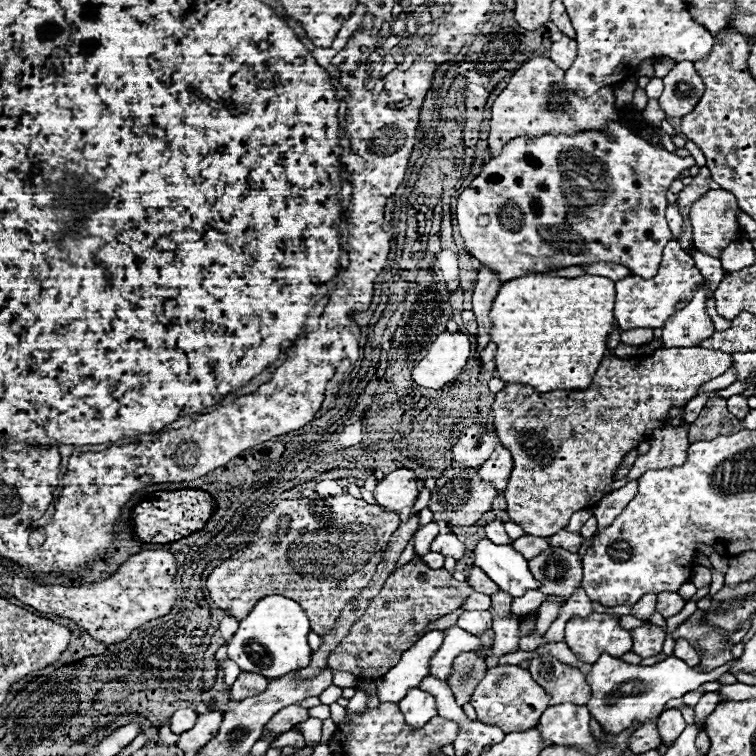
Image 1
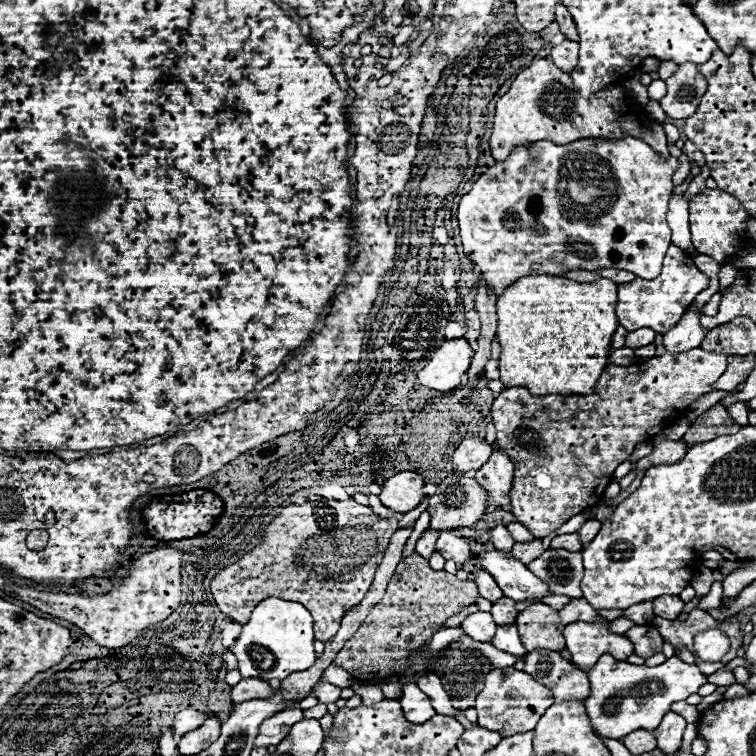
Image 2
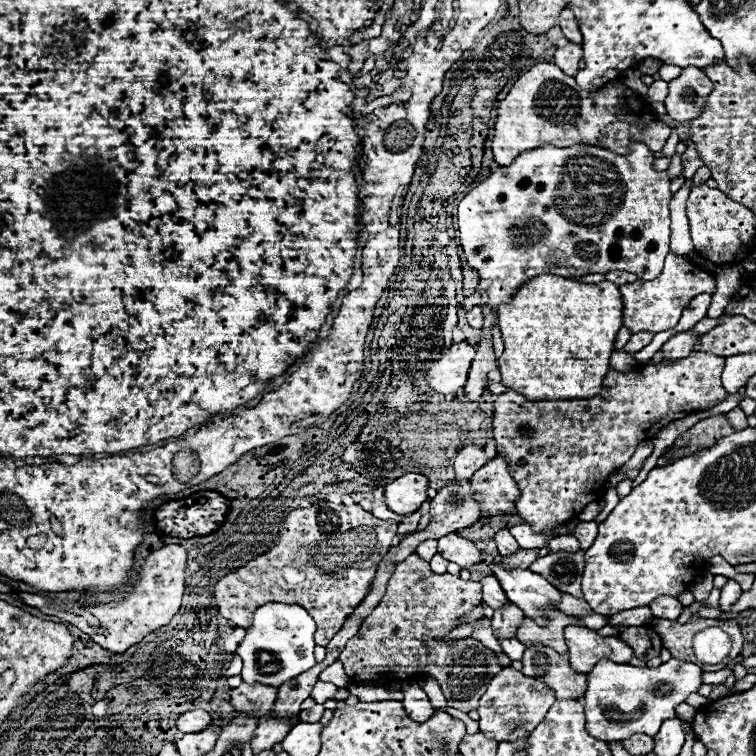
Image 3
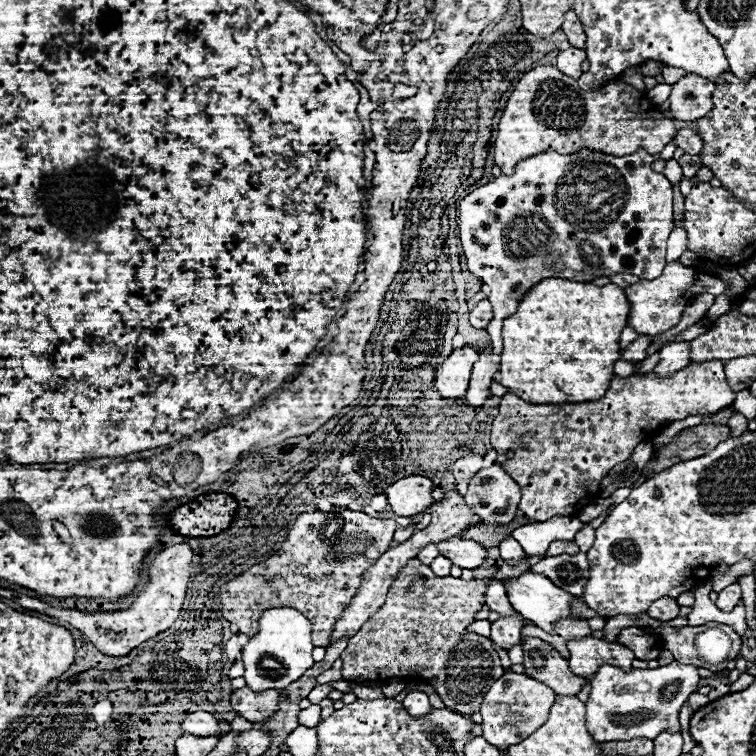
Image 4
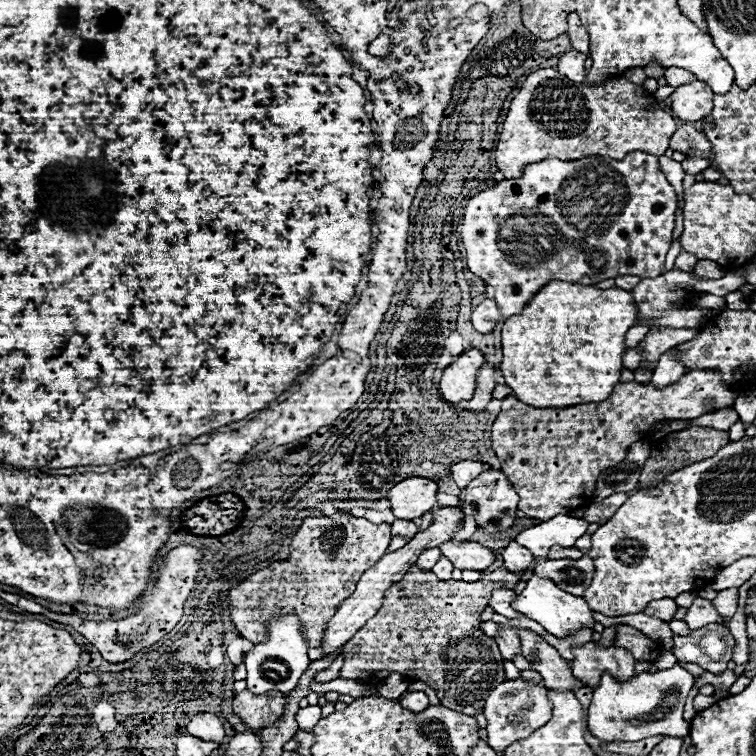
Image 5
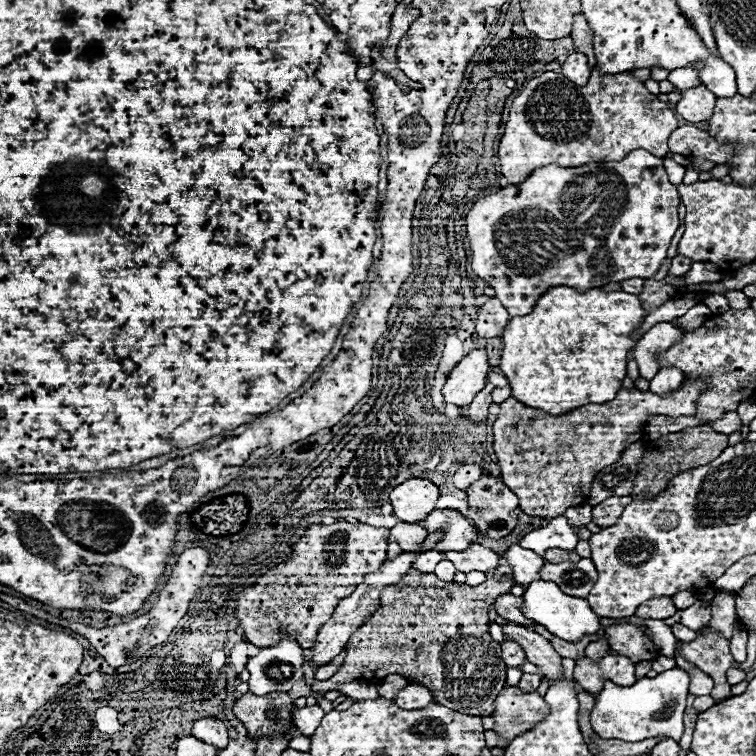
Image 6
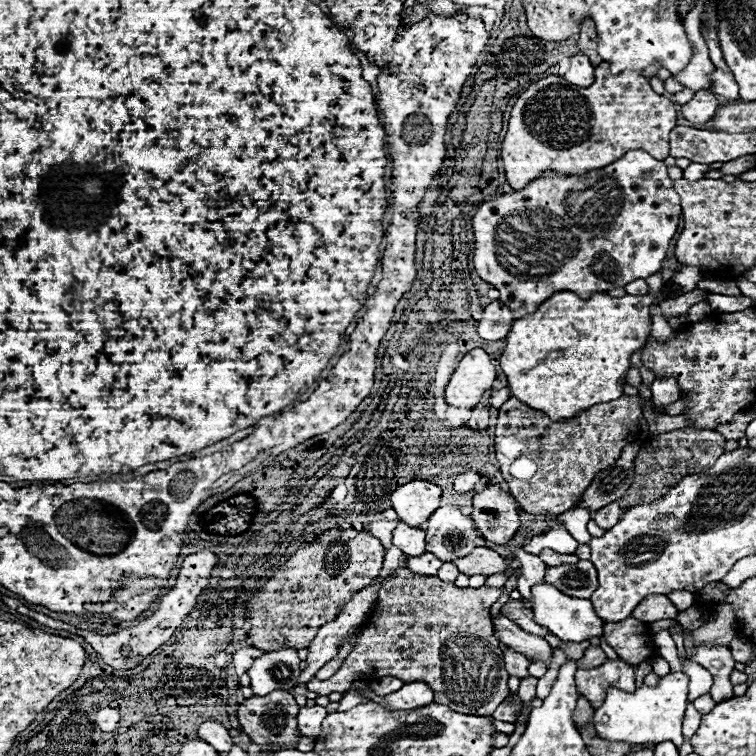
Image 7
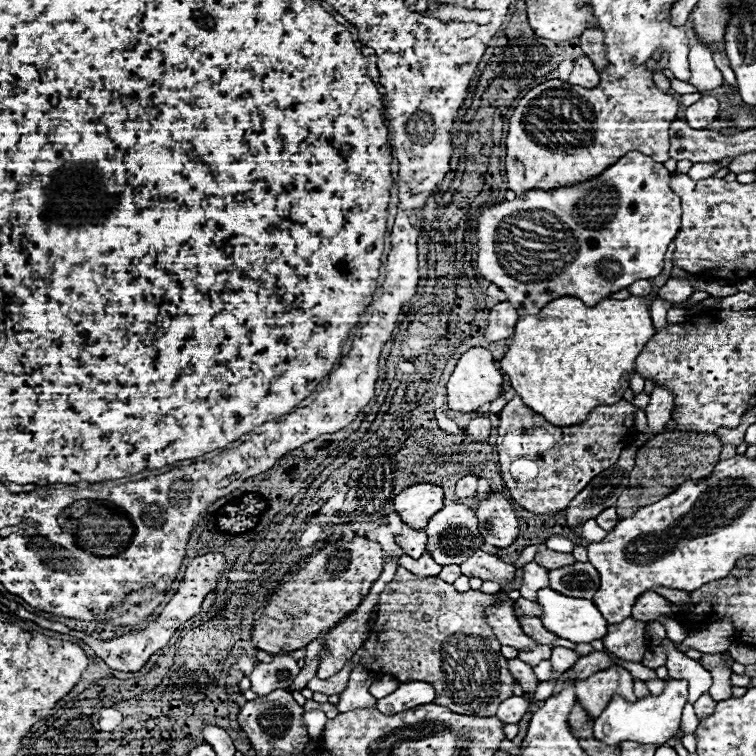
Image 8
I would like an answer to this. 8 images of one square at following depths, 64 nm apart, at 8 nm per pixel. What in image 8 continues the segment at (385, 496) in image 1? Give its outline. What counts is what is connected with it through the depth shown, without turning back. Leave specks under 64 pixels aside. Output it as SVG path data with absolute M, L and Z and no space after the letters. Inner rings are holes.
M414 484L410 488L404 488L394 498L394 506L402 522L414 530L424 530L428 520L440 512L440 508L444 508L444 494L440 486Z

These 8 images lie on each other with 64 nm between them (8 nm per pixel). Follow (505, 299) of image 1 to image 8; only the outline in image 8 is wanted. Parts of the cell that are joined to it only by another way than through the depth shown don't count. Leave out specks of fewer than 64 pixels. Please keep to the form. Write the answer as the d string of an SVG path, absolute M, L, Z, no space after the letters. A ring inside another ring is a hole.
M562 296L546 304L538 314L524 316L516 324L512 346L500 360L502 370L508 374L512 388L522 402L544 416L550 424L576 426L588 420L588 414L602 404L616 404L630 386L630 378L636 370L636 358L644 350L646 342L654 336L652 318L648 314L648 302L644 298L628 300L602 300L594 308L588 308L582 300Z

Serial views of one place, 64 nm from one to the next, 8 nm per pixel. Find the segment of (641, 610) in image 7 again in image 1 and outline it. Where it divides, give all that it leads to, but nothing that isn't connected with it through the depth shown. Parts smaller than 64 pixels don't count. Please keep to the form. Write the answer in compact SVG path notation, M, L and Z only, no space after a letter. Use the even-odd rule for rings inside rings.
M664 592L664 594L658 594L656 612L660 612L664 618L672 618L672 616L676 616L684 608L684 604L686 604L686 600L680 598L678 594Z

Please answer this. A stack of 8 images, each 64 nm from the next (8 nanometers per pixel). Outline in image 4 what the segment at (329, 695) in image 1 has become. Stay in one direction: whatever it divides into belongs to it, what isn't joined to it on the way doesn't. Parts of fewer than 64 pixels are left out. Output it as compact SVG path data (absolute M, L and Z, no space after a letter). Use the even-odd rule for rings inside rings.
M322 684L322 686L316 686L310 694L308 694L308 700L312 702L312 704L318 704L320 700L324 700L324 698L328 698L328 694L332 692L332 688L328 686L328 684Z

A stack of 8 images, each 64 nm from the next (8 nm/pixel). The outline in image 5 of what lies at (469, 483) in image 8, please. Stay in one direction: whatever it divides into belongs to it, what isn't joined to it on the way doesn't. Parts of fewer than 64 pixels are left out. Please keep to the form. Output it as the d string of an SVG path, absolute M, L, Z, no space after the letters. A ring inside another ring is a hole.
M462 460L454 464L452 468L452 478L458 484L458 488L466 488L468 482L472 482L480 472L484 470L482 462L472 462L472 460Z

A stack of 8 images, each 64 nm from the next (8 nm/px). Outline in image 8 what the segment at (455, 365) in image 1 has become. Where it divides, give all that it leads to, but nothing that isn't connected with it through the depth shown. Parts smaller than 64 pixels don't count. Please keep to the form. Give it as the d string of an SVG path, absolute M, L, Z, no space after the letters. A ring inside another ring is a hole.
M476 346L458 360L448 380L448 408L454 412L462 412L462 414L486 412L490 408L488 404L502 394L502 384L504 384L504 376L496 368L492 354L486 348Z

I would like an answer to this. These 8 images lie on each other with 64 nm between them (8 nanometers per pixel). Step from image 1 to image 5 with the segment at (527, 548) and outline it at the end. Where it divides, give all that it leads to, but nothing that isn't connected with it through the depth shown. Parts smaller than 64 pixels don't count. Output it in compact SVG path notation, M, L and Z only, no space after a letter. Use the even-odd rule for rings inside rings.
M412 564L406 576L384 592L382 608L342 648L346 660L338 678L366 682L368 676L376 682L398 672L434 688L442 706L468 716L482 714L490 692L506 680L498 644L480 628L482 612L496 588L512 590L518 580L520 576L506 568L490 572L480 582L438 580Z

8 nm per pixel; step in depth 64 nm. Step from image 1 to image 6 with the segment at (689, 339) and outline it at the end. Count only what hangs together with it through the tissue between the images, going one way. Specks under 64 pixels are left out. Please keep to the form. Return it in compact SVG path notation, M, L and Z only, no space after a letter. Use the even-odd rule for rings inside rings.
M660 368L658 374L650 380L650 390L660 394L660 396L668 396L670 392L678 390L682 384L682 372L678 368Z

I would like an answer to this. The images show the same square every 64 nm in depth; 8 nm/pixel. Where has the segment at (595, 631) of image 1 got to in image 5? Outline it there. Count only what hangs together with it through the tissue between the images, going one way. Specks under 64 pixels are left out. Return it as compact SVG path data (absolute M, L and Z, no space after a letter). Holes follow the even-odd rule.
M588 642L580 648L574 648L572 674L590 688L600 684L604 672L612 674L616 680L626 682L634 676L634 656L624 648L600 648L594 642Z

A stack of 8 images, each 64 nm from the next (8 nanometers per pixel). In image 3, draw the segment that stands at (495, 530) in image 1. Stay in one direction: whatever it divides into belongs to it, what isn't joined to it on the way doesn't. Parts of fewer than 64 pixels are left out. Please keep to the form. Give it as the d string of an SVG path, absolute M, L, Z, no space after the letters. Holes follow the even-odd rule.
M500 530L500 532L494 536L494 540L496 540L498 552L500 552L502 556L510 556L510 554L516 554L516 550L520 550L520 546L516 544L514 536L512 536L508 530Z

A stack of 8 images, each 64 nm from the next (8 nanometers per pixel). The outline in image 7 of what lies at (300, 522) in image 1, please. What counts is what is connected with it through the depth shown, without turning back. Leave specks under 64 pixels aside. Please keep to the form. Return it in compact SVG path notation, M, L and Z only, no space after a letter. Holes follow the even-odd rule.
M328 530L326 534L318 536L314 542L304 544L288 562L282 566L272 578L266 580L264 588L254 592L248 606L248 622L250 622L250 640L256 648L264 652L274 652L280 648L308 648L312 638L316 636L318 628L326 622L332 622L340 610L354 598L356 592L364 590L382 570L384 562L384 546L378 538L374 538L368 530Z

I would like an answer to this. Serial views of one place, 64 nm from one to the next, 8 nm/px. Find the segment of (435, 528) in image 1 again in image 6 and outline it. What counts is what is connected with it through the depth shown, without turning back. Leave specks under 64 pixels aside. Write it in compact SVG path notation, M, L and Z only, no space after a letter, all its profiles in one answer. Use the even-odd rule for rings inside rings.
M428 550L428 552L422 552L422 554L416 556L412 568L416 568L416 570L422 572L422 574L434 574L434 568L436 568L436 564L438 564L442 558L444 558L444 556L442 556L440 552Z

